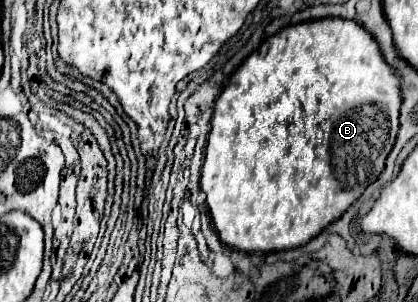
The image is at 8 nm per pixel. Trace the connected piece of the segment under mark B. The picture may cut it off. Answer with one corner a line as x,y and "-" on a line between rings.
323,18
313,22
301,22
295,26
285,26
273,36
269,36
229,78
229,84
215,100
215,112
211,118
209,144
205,146
205,158
201,168
201,190
207,196
207,208
211,214
211,222
223,244
243,250
243,252
277,252
289,250
307,244
315,238
323,228
327,228
333,220
341,218
341,214
363,194
363,190
377,180
381,170
385,168
385,158
391,152
399,128
399,76
395,70
381,58
377,50
377,42
373,36
353,20
345,18

